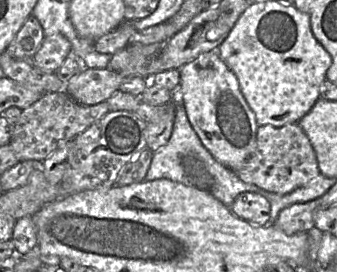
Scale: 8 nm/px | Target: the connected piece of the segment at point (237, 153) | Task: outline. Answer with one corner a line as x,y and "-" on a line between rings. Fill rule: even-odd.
217,51
202,53
181,67
177,94
194,131
213,158
234,172
241,169
256,148
258,124
255,114
241,93
237,77
220,58

